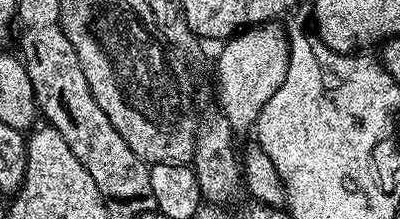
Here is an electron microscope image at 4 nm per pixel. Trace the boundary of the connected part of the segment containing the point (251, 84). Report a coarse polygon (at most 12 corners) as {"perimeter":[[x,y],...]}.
{"perimeter":[[279,22],[248,26],[222,45],[219,104],[250,133],[285,78],[291,40]]}

